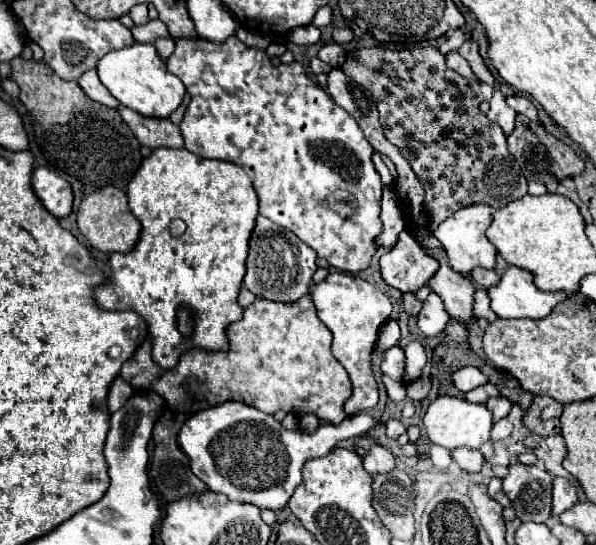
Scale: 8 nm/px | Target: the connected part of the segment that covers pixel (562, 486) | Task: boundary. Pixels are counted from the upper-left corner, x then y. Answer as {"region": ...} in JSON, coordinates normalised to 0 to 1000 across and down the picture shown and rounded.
{"region":[[[930,875],[926,894],[930,894],[930,901],[926,901],[926,945],[946,941],[950,934],[956,934],[970,919],[966,894],[953,879]]]}

